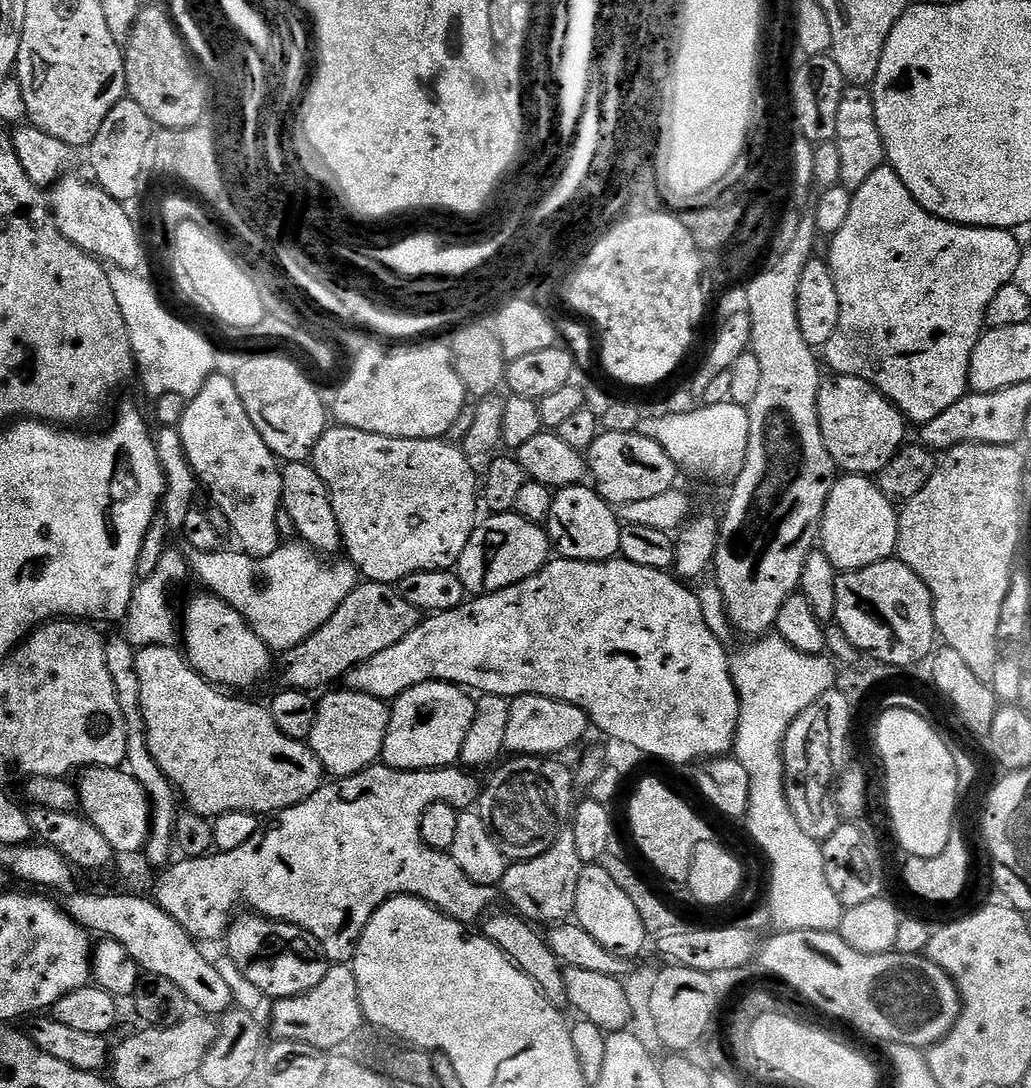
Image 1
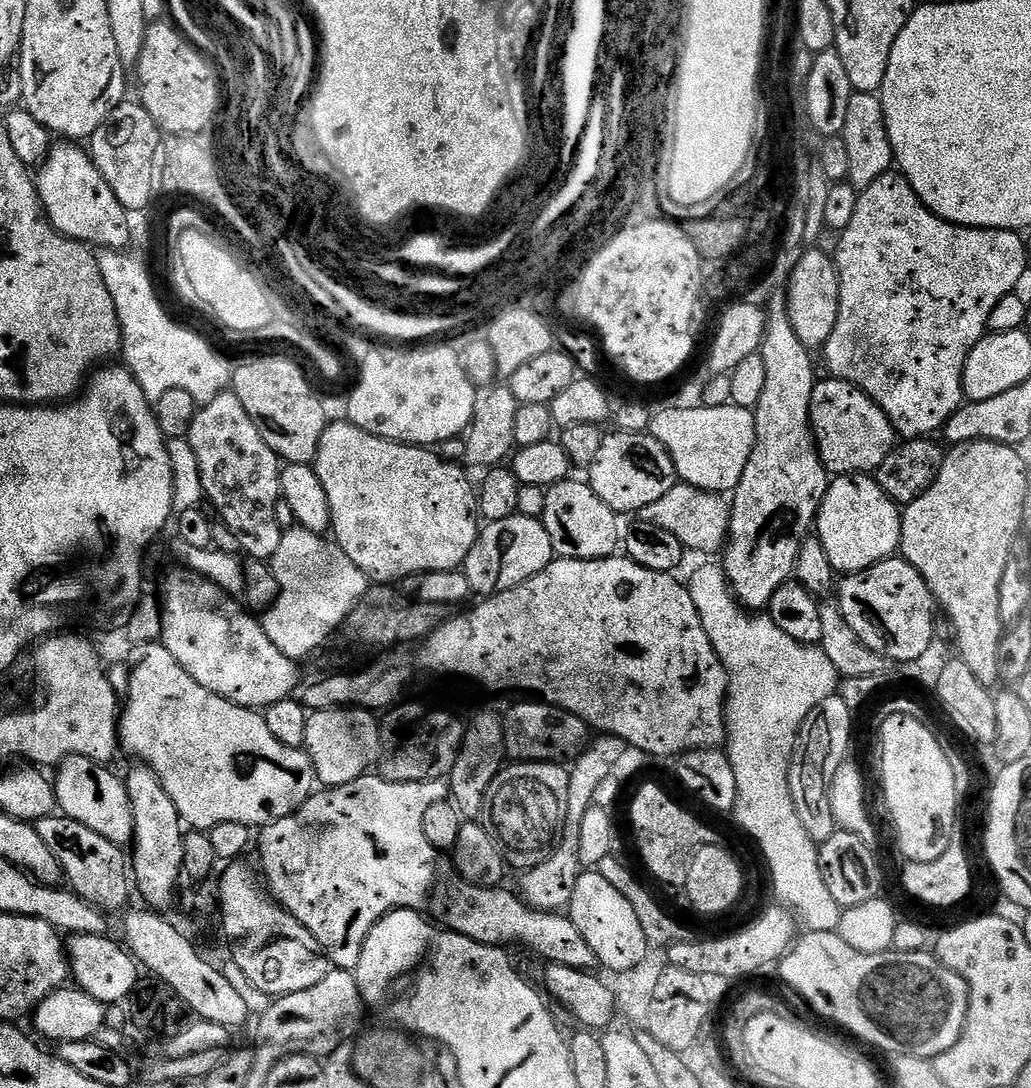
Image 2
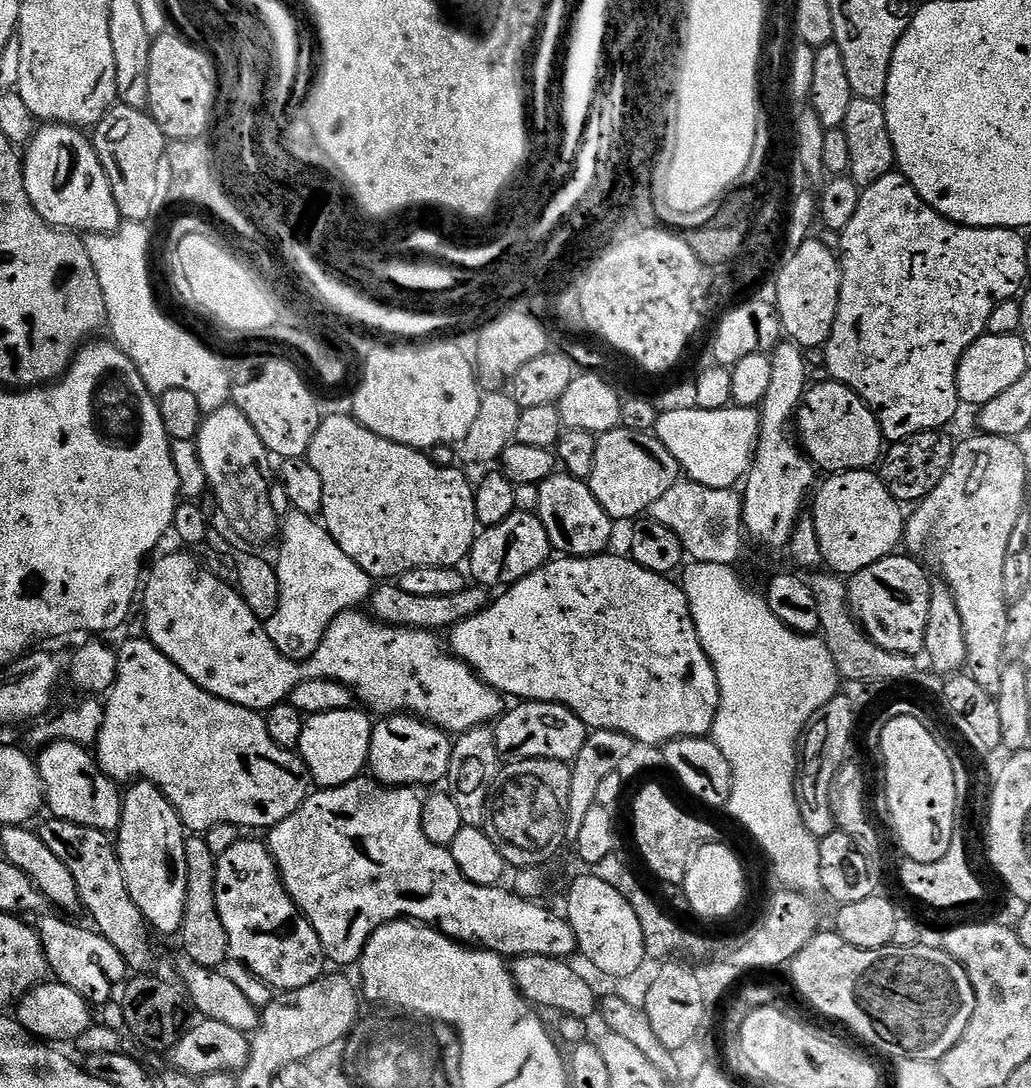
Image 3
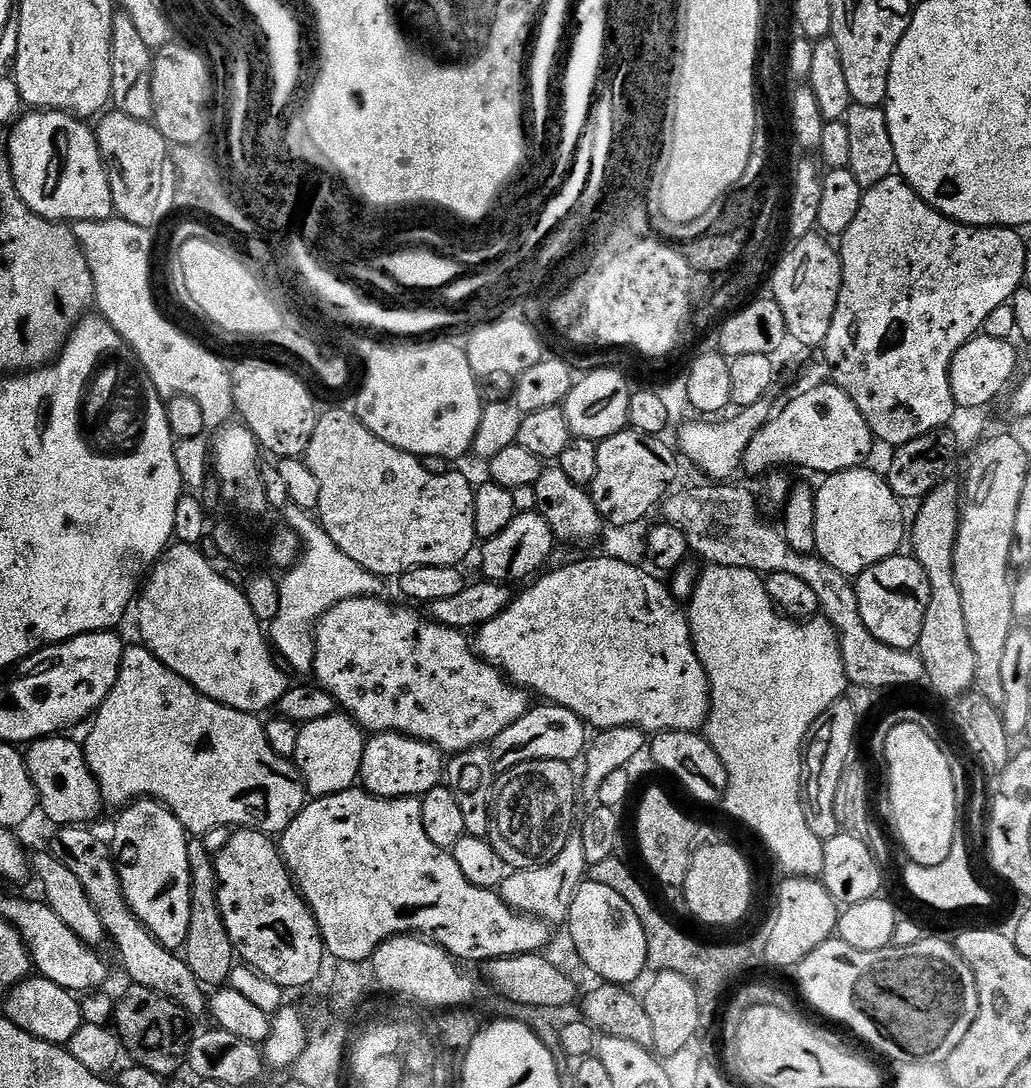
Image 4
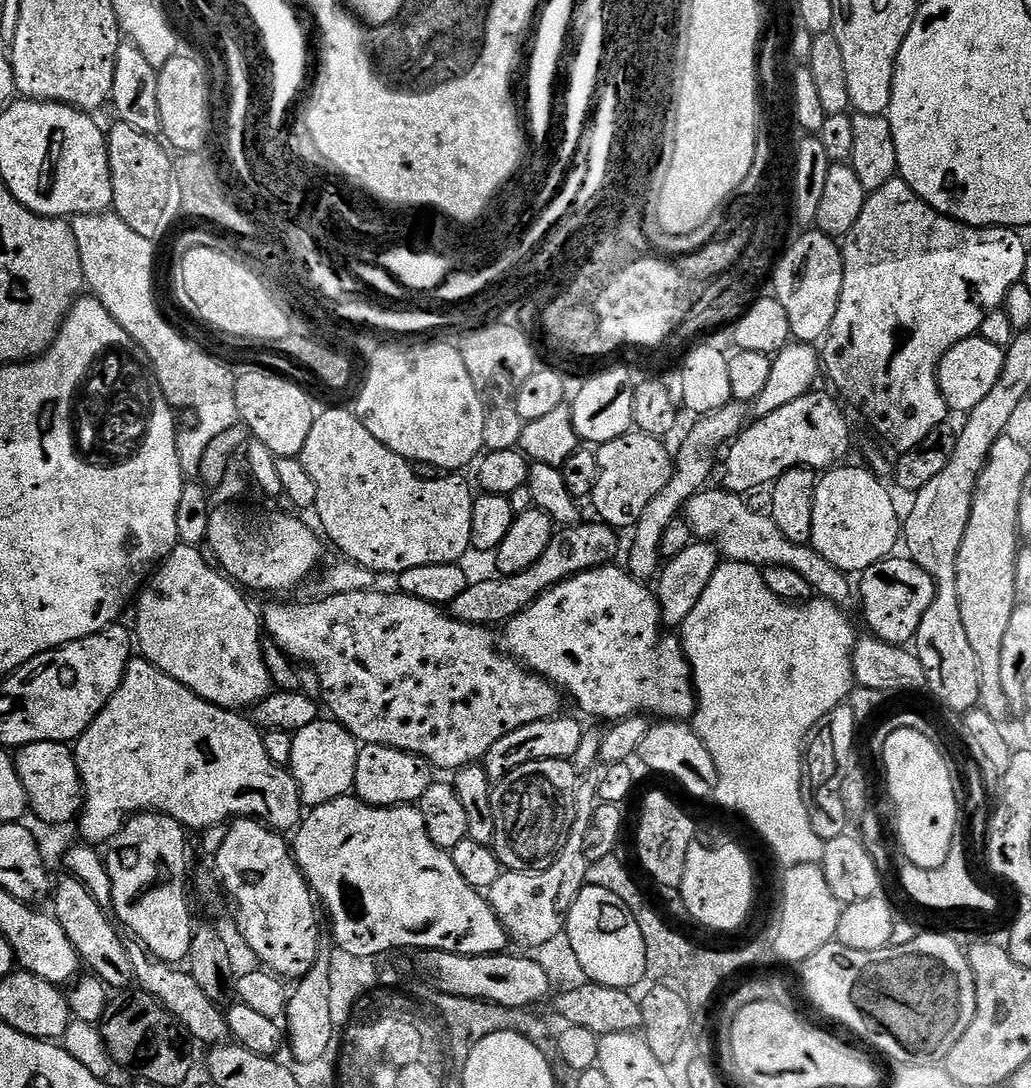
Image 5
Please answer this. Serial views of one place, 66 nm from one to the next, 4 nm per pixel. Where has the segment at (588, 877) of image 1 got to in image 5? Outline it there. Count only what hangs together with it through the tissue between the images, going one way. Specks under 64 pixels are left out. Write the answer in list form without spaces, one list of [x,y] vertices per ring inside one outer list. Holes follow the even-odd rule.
[[[585,884],[584,888],[574,898],[574,906],[568,911],[568,923],[566,933],[570,943],[578,954],[579,965],[585,970],[589,981],[602,986],[614,986],[615,988],[635,989],[635,984],[646,980],[646,942],[642,938],[642,930],[634,918],[634,914],[618,898],[618,894],[610,894],[610,890],[602,890],[602,886],[590,886]]]

